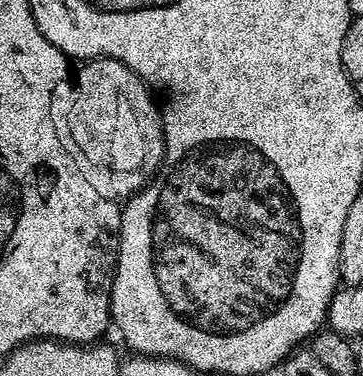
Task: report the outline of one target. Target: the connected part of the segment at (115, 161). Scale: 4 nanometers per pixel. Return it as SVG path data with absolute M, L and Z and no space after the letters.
M96 57L86 61L80 68L82 69L69 112L71 138L89 163L109 172L114 190L123 196L122 198L129 198L154 177L162 164L166 148L162 111L156 99L155 102L153 100L150 87L124 63L107 57Z

